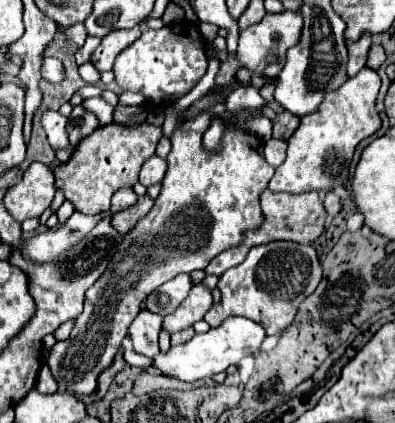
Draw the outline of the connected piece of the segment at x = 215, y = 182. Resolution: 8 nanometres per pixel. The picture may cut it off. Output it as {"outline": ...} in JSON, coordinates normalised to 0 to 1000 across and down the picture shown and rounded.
{"outline":[[[547,243],[441,305],[430,324],[435,357],[420,376],[425,404],[390,489],[339,532],[339,546],[309,556],[278,631],[218,688],[213,735],[187,754],[177,801],[147,806],[132,820],[122,868],[142,901],[167,905],[172,929],[213,934],[243,924],[248,887],[278,868],[324,787],[324,768],[385,688],[456,645],[516,636],[567,589],[608,579],[623,541],[663,532],[668,513],[653,461],[694,414],[694,395],[668,376],[668,333],[580,307],[552,359],[522,357],[511,348],[511,310],[522,310],[537,272],[565,279],[580,298],[595,293],[570,248]]]}

